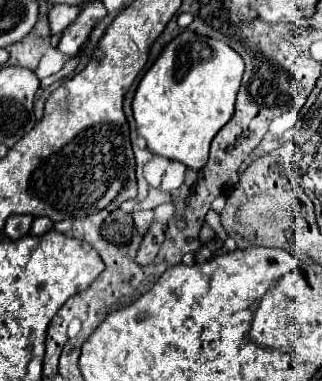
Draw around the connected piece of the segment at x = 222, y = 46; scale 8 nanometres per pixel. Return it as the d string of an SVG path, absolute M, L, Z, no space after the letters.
M183 31L165 45L159 59L139 81L131 109L137 123L137 133L147 141L147 149L169 159L177 159L187 167L199 171L209 159L209 143L217 131L231 119L235 111L235 95L243 77L243 59L227 43L209 39L193 31Z

